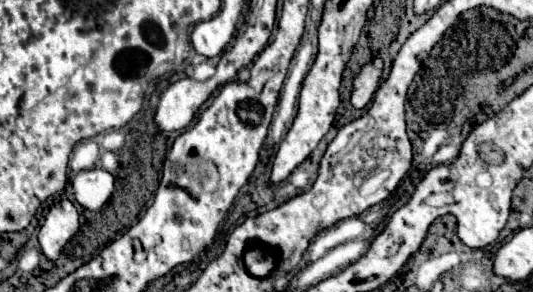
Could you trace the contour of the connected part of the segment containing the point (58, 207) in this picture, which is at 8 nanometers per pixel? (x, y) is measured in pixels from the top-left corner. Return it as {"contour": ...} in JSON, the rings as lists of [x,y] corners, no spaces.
{"contour":[[[62,200],[54,204],[38,232],[38,240],[42,246],[42,252],[56,260],[62,252],[62,248],[68,244],[68,240],[76,235],[80,227],[80,215],[76,208],[72,208],[70,200]]]}

